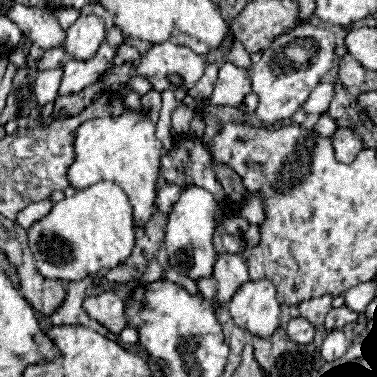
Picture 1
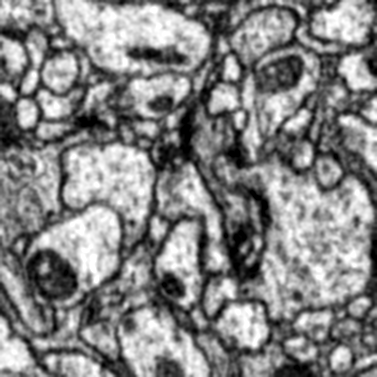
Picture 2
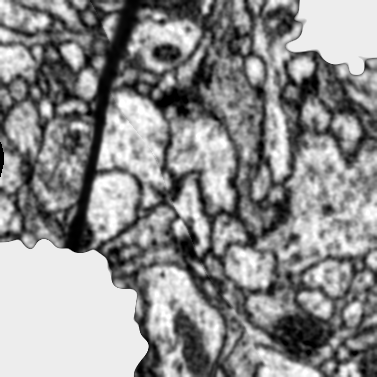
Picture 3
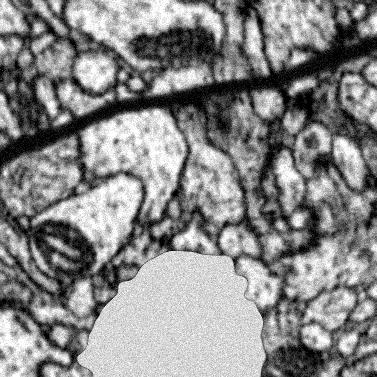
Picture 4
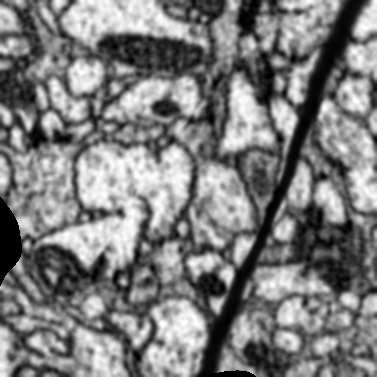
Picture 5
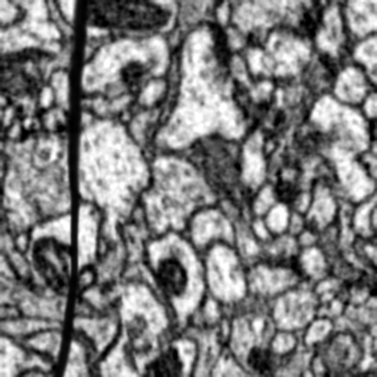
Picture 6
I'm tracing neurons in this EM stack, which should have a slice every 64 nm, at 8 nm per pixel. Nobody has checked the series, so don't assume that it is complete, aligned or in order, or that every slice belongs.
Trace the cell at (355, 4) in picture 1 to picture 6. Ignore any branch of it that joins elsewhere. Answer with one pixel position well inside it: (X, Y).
(368, 11)

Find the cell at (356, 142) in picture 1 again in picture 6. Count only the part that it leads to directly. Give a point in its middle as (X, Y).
(323, 213)

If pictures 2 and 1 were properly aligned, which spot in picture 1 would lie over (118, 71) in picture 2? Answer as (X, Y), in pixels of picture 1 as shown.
(135, 37)

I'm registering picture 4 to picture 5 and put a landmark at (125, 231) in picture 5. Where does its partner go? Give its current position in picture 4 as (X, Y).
(111, 219)

